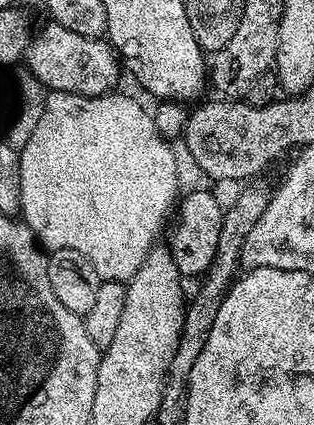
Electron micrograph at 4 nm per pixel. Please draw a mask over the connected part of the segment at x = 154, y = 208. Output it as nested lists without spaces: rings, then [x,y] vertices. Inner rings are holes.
[[[50,91],[45,94],[42,103],[42,114],[28,139],[28,143],[21,146],[20,159],[20,210],[21,220],[34,232],[34,236],[41,248],[46,251],[55,249],[71,249],[80,251],[92,267],[96,267],[99,281],[120,281],[128,283],[140,271],[140,263],[150,254],[156,244],[154,233],[162,227],[162,219],[166,211],[175,204],[178,193],[178,161],[170,150],[171,142],[156,131],[153,116],[134,97],[125,97],[119,91],[111,91],[99,97],[85,97],[64,91]]]

